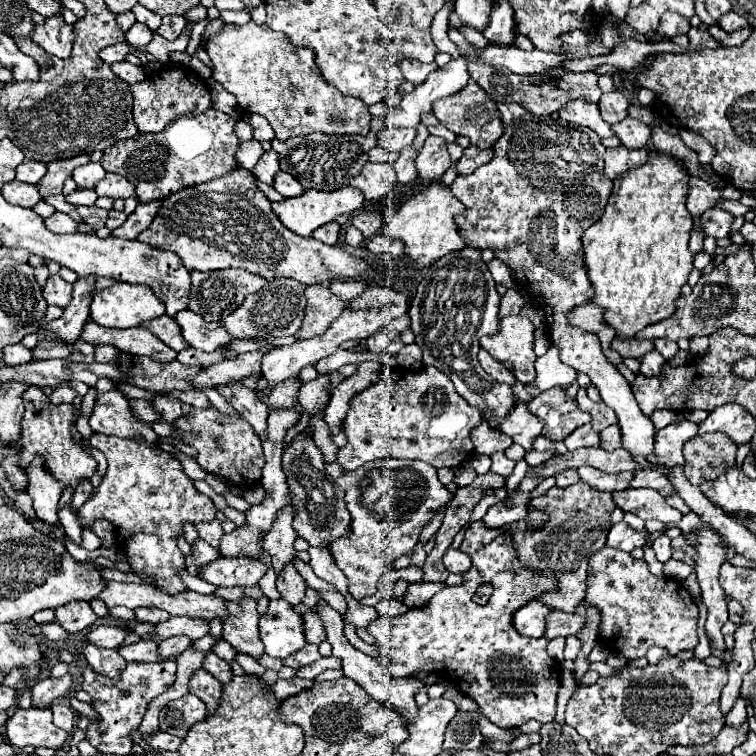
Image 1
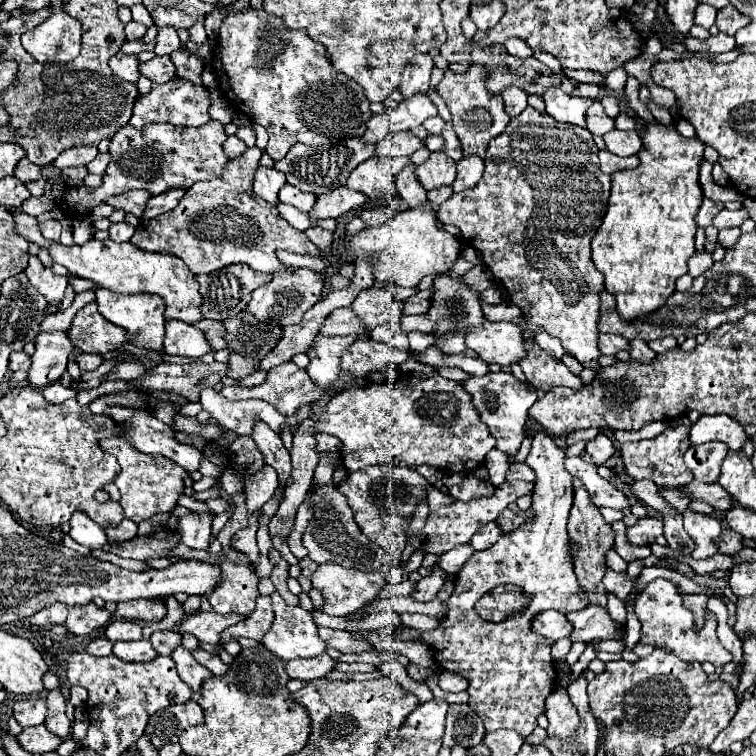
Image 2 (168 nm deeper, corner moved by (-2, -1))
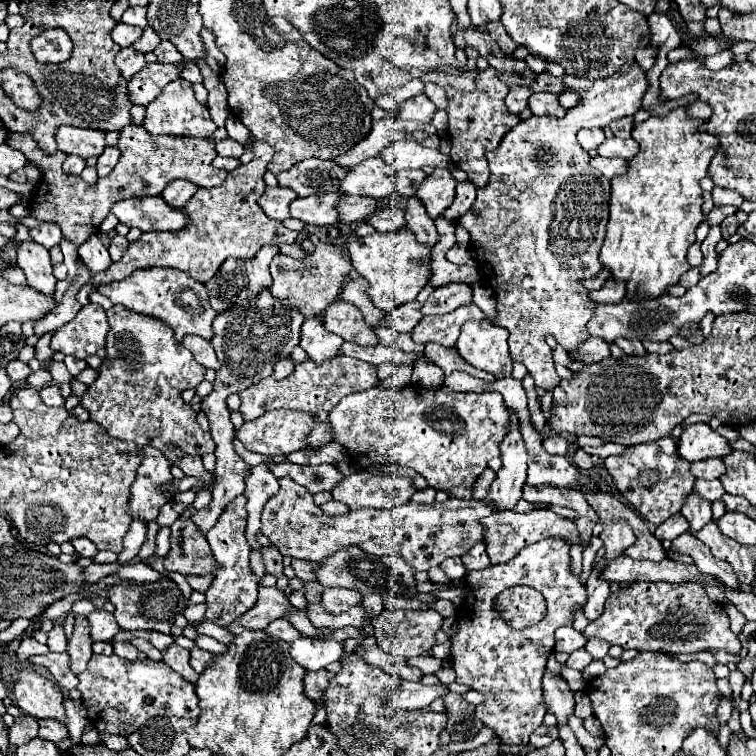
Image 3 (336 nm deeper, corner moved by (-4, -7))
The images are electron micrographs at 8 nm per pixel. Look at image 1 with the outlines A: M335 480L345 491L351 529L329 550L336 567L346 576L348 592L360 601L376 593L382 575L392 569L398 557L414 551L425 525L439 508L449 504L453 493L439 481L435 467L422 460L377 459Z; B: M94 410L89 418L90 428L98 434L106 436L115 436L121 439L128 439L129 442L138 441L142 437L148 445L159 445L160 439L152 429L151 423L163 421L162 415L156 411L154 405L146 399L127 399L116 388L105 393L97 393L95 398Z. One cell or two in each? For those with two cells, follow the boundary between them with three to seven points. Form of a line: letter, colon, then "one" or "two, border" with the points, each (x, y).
A: one
B: two, border (131, 400), (131, 410), (150, 424)

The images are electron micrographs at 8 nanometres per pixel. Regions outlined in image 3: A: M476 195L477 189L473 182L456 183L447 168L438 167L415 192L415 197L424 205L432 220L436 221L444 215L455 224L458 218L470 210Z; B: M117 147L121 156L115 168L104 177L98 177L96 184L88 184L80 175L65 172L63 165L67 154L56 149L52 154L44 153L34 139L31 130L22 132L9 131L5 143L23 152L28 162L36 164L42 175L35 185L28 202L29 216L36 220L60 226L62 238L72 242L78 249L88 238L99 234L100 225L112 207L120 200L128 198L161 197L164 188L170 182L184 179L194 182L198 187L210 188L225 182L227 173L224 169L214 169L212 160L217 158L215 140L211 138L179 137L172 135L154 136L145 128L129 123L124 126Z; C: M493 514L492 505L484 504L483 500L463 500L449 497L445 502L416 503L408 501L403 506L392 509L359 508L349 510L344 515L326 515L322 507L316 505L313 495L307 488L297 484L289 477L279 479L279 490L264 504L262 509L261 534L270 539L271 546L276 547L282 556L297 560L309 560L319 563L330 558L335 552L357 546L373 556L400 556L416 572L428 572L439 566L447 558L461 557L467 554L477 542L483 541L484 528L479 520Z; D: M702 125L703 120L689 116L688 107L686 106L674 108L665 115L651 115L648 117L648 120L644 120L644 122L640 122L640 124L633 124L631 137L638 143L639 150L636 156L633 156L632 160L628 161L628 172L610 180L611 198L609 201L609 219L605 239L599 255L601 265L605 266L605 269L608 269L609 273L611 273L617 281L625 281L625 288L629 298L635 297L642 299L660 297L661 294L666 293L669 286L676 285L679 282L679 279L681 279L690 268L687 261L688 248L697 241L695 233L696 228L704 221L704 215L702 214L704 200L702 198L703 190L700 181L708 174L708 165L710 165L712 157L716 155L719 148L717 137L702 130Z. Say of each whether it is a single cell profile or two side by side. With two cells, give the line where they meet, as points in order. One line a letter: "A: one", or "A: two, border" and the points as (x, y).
A: two, border (457, 183), (453, 199), (443, 214)
B: one
C: one
D: one

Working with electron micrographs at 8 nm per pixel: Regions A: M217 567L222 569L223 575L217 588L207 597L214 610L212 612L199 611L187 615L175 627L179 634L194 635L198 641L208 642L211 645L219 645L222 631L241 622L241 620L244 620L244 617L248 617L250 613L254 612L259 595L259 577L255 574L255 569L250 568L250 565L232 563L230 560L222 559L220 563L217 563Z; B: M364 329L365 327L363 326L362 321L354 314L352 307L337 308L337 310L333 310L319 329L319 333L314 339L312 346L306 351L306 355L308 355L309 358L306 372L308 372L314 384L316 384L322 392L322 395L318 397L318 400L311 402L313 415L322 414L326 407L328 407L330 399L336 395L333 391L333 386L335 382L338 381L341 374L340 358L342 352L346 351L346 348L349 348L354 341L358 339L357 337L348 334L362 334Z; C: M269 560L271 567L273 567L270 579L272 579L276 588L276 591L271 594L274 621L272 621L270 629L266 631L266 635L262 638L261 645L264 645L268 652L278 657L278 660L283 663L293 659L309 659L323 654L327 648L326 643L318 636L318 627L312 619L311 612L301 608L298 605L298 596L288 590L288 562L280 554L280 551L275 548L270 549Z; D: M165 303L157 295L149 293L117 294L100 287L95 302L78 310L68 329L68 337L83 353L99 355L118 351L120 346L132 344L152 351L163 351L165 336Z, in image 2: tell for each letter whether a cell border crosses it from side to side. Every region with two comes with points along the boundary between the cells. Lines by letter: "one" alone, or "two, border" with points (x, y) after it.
A: two, border (212, 611), (222, 614), (237, 613), (243, 617)
B: two, border (319, 334), (328, 336), (349, 335)
C: two, border (276, 590), (287, 603), (293, 606), (297, 605)
D: two, border (95, 300), (97, 311), (107, 321), (123, 328), (129, 336), (131, 343)

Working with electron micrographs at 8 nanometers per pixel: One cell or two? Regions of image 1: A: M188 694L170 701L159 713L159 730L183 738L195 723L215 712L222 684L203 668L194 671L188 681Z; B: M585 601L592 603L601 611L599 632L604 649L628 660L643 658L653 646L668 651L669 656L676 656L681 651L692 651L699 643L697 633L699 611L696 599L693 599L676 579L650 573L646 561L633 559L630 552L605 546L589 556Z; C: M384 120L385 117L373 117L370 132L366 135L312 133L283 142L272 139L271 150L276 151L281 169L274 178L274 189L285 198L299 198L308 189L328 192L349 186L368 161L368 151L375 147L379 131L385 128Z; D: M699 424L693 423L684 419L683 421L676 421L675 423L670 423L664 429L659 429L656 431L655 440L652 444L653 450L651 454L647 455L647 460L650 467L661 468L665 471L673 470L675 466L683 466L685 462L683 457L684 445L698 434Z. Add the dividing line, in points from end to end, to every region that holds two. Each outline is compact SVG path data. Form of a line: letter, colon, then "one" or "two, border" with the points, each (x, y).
A: two, border (189, 693), (195, 695), (204, 704), (208, 712)
B: one
C: two, border (281, 170), (288, 172), (305, 189)
D: one

